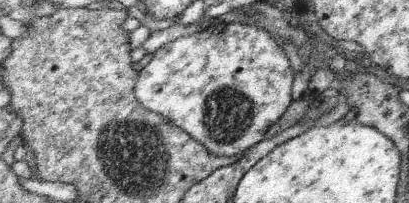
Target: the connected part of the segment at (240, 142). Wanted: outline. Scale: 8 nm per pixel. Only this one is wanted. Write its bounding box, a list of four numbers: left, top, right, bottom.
[135,18,296,156]

